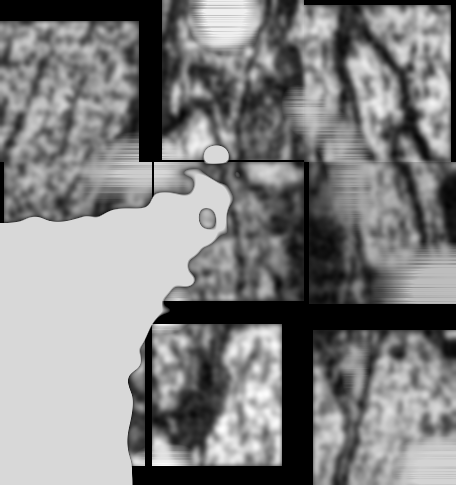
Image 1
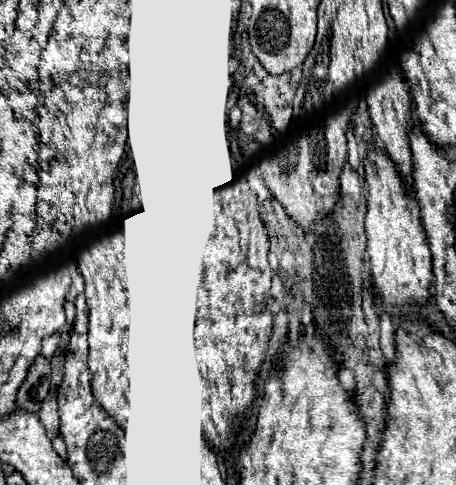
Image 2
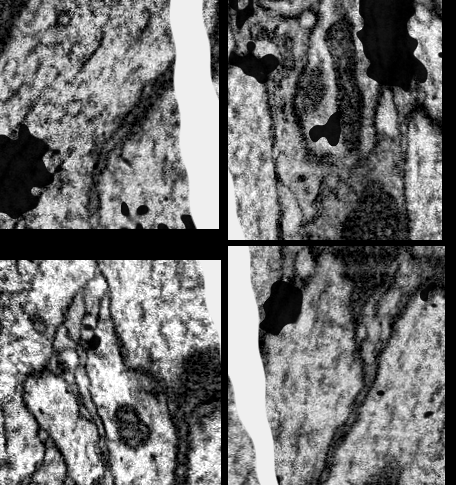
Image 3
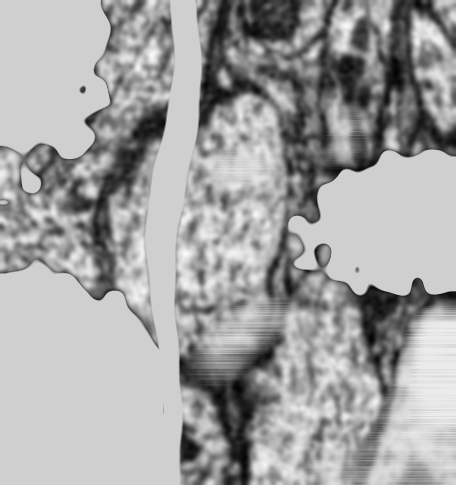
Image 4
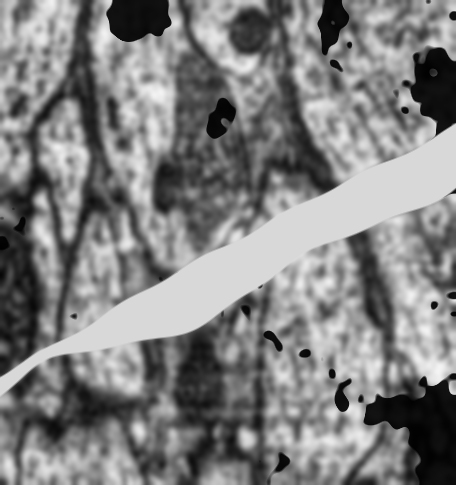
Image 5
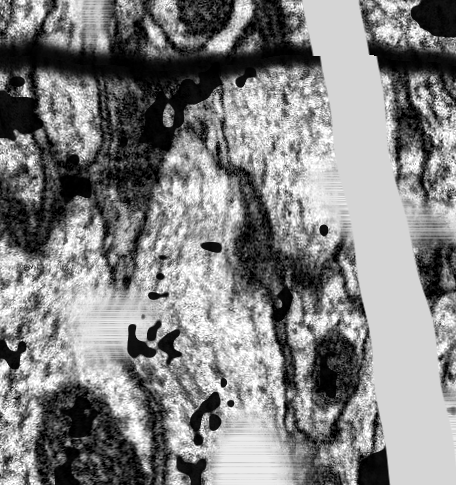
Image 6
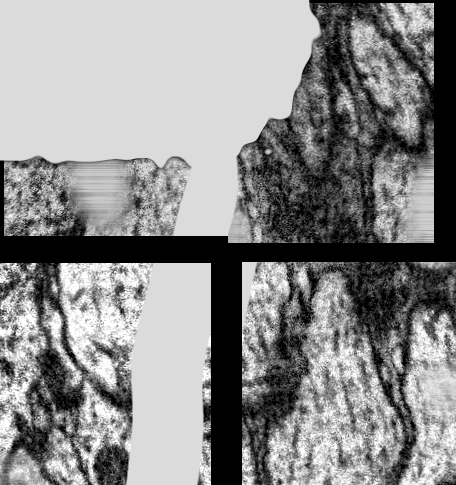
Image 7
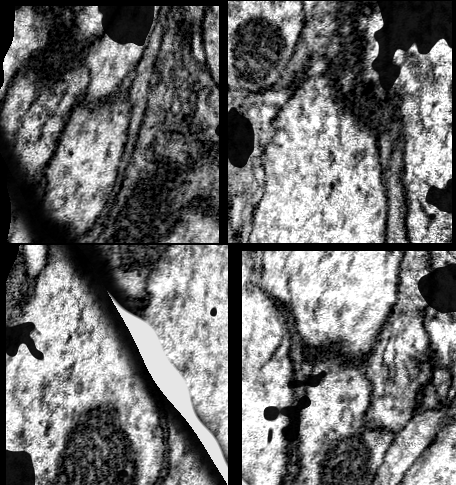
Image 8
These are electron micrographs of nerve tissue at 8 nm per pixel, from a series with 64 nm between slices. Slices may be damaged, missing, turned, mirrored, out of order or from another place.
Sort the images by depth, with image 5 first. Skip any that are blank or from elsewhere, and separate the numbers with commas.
5, 2, 1, 3, 4, 7, 6, 8

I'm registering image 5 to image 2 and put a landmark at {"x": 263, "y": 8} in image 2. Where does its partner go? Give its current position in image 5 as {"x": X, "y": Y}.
{"x": 255, "y": 10}

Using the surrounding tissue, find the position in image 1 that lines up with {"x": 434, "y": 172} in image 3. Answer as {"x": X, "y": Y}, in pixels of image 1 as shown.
{"x": 383, "y": 170}

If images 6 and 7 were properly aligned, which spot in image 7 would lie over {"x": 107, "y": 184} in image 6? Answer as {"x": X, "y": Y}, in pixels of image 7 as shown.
{"x": 401, "y": 279}

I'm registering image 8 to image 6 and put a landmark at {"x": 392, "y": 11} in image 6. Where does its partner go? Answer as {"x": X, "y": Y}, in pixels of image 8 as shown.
{"x": 422, "y": 80}

